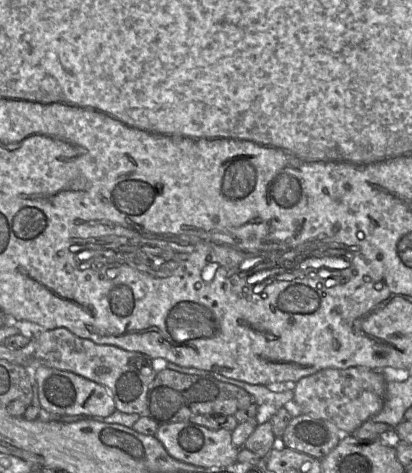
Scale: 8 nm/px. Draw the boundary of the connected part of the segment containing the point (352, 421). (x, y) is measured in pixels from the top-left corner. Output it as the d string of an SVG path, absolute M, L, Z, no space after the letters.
M368 367L324 369L301 378L294 388L294 402L301 414L330 422L342 435L351 435L379 413L385 402L387 380L384 371Z

